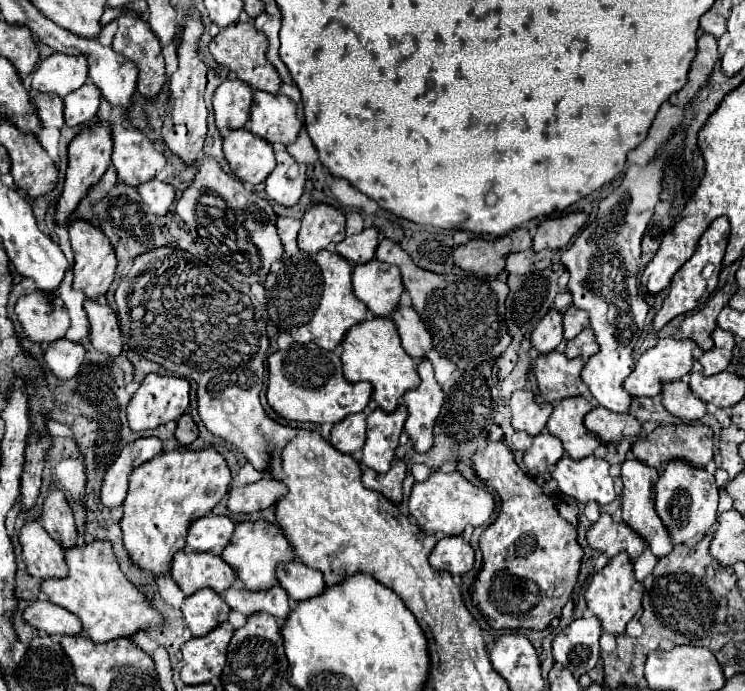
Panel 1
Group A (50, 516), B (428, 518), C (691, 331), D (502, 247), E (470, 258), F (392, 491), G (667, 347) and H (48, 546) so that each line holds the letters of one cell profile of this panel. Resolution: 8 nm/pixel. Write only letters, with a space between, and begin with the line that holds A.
A
B
C
D E
F
G
H

